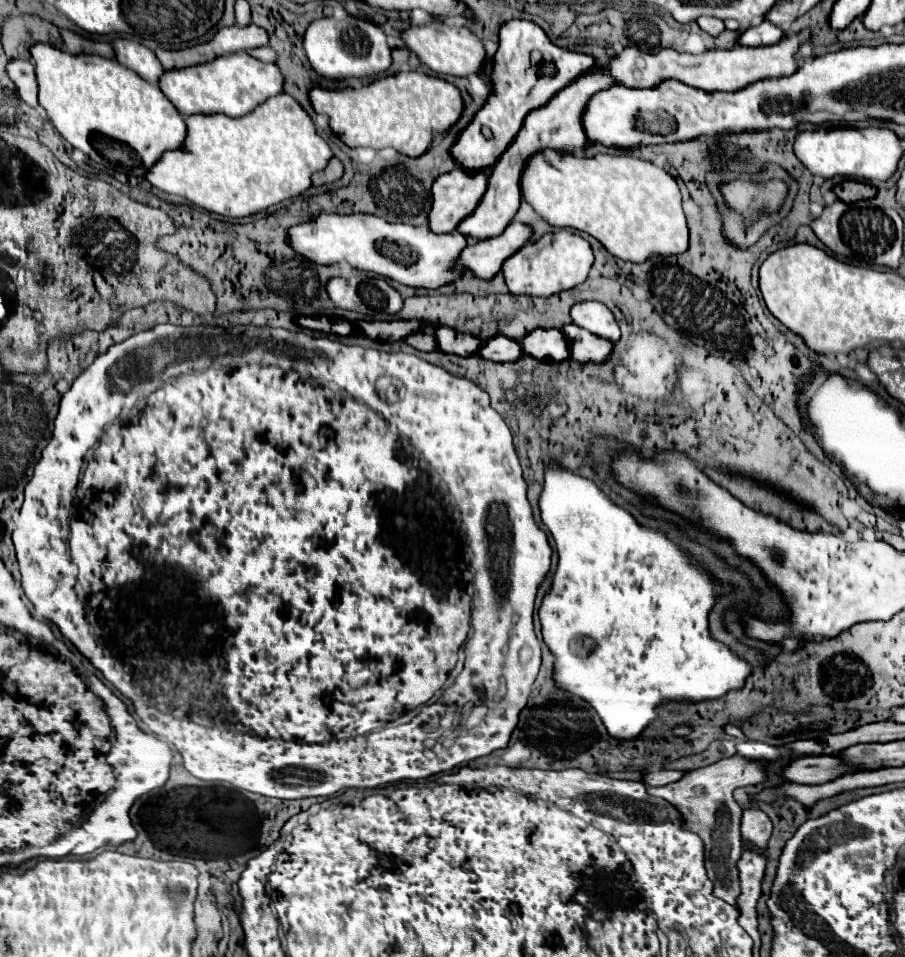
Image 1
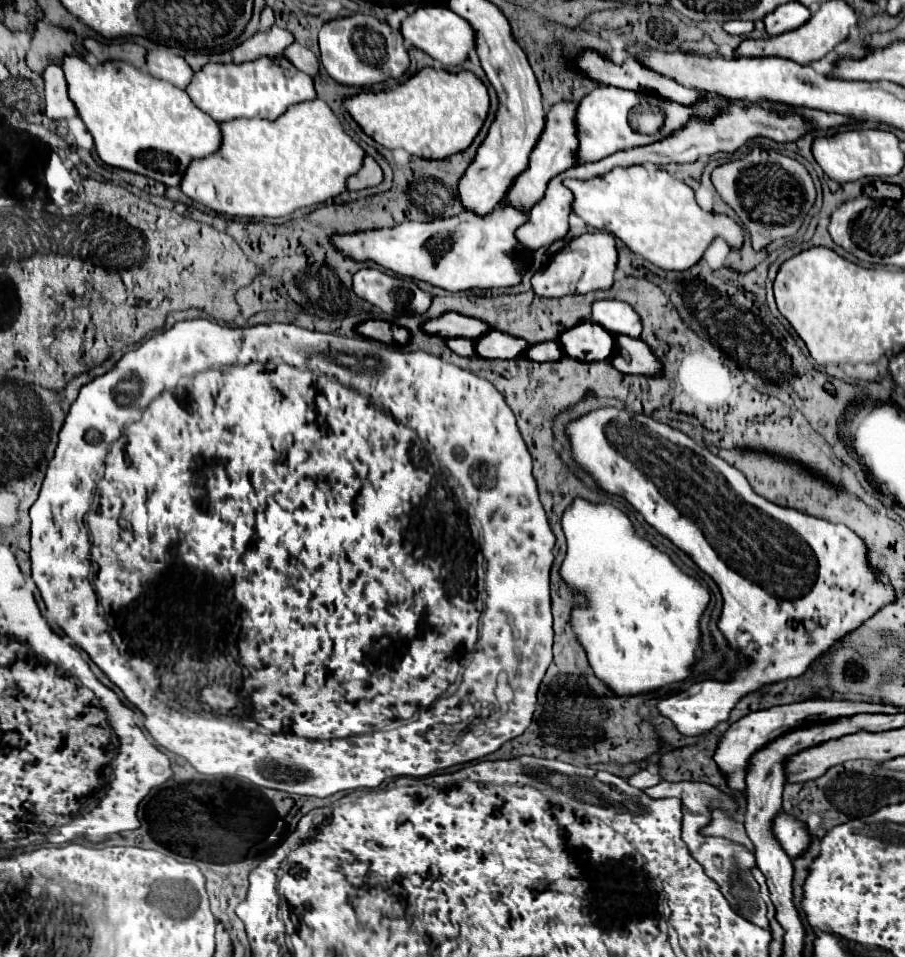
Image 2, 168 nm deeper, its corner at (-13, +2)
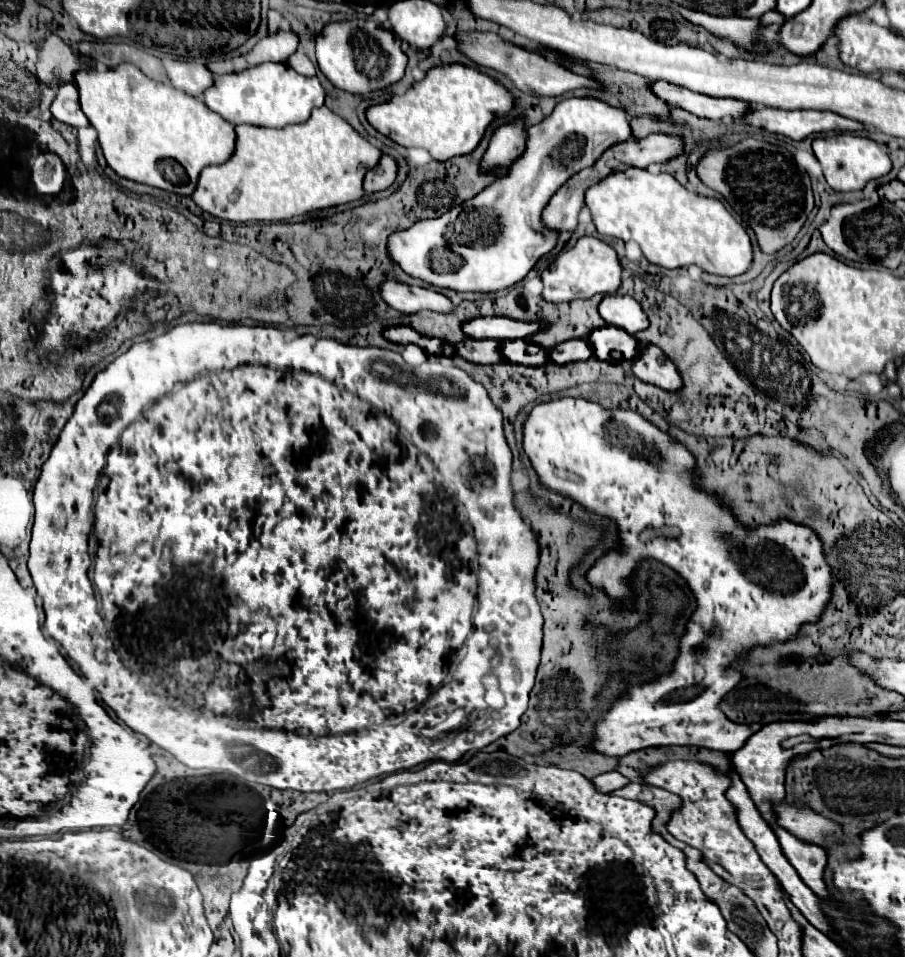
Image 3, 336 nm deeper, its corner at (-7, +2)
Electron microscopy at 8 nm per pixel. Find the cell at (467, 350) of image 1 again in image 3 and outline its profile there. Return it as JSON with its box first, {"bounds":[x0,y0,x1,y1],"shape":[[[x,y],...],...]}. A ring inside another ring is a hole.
{"bounds":[501,340,549,366],"shape":[[[507,340],[501,344],[503,344],[503,358],[511,360],[515,364],[539,366],[549,360],[547,350],[537,344],[531,344],[529,340]]]}

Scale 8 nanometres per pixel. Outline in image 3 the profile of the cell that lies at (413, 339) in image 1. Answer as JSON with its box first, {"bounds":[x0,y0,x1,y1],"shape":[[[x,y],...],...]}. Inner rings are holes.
{"bounds":[455,338,503,364],"shape":[[[465,338],[459,344],[455,344],[455,352],[475,364],[497,364],[503,362],[503,356],[499,354],[499,342],[497,340],[471,340]]]}

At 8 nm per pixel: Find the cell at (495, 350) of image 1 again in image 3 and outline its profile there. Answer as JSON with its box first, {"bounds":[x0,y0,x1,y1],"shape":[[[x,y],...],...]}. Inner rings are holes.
{"bounds":[549,340,591,364],"shape":[[[567,340],[549,350],[549,360],[557,364],[587,360],[587,358],[591,358],[591,346],[585,340]]]}

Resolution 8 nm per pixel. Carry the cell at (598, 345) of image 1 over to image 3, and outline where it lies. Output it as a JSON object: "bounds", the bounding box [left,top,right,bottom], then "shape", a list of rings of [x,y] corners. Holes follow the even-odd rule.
{"bounds":[631,344,681,390],"shape":[[[643,344],[639,356],[631,362],[633,374],[649,384],[655,384],[663,390],[679,390],[681,376],[677,374],[673,362],[653,344]]]}

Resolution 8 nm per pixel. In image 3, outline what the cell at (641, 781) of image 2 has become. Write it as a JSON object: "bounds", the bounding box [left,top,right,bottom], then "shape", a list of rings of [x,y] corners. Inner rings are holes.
{"bounds":[593,772,631,792],"shape":[[[605,772],[605,774],[595,776],[593,782],[595,782],[599,792],[615,792],[615,790],[627,786],[631,780],[619,772]]]}

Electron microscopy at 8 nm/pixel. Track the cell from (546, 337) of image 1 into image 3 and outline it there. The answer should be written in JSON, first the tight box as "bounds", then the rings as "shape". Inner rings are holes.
{"bounds":[587,326,639,364],"shape":[[[615,326],[595,328],[595,332],[587,336],[587,344],[591,344],[597,360],[607,360],[609,364],[633,360],[639,354],[639,342]]]}

